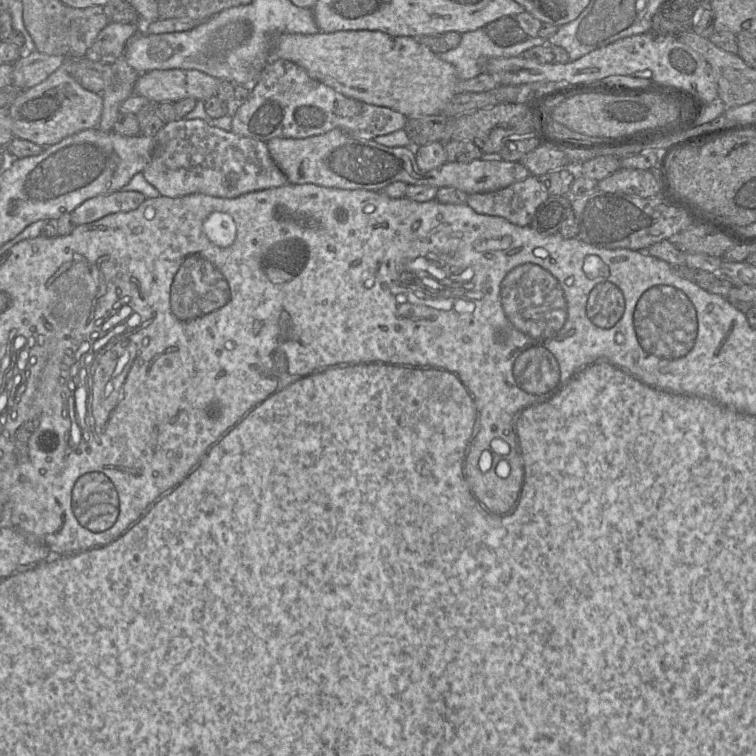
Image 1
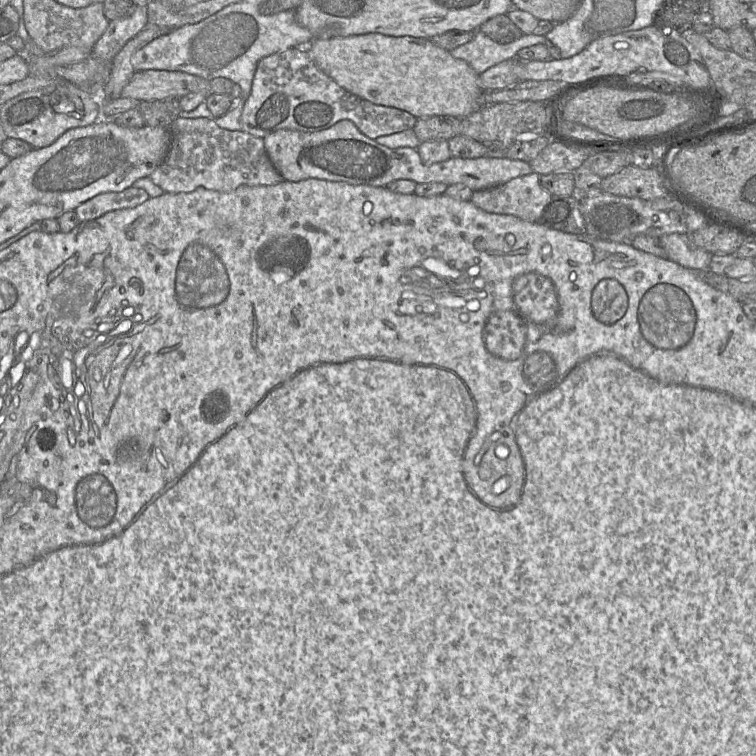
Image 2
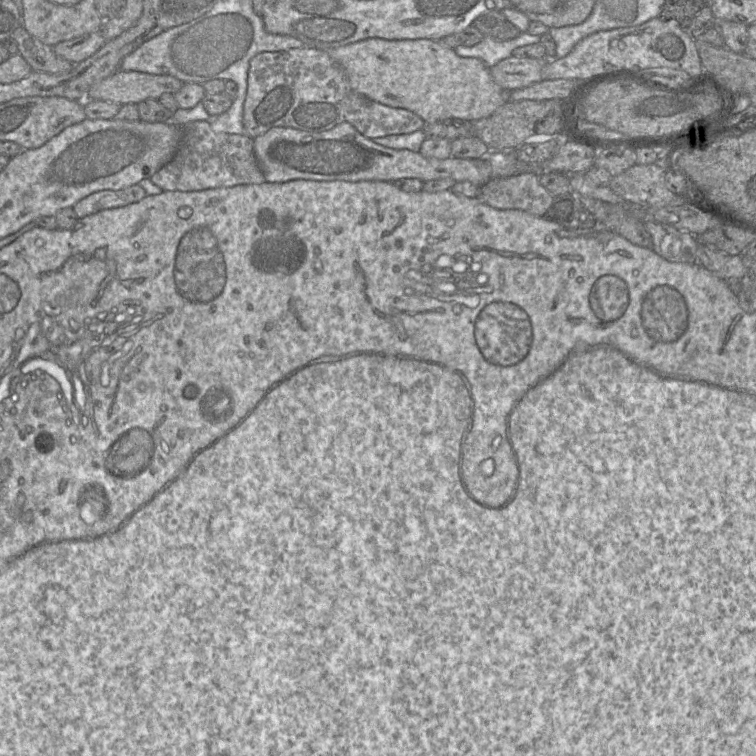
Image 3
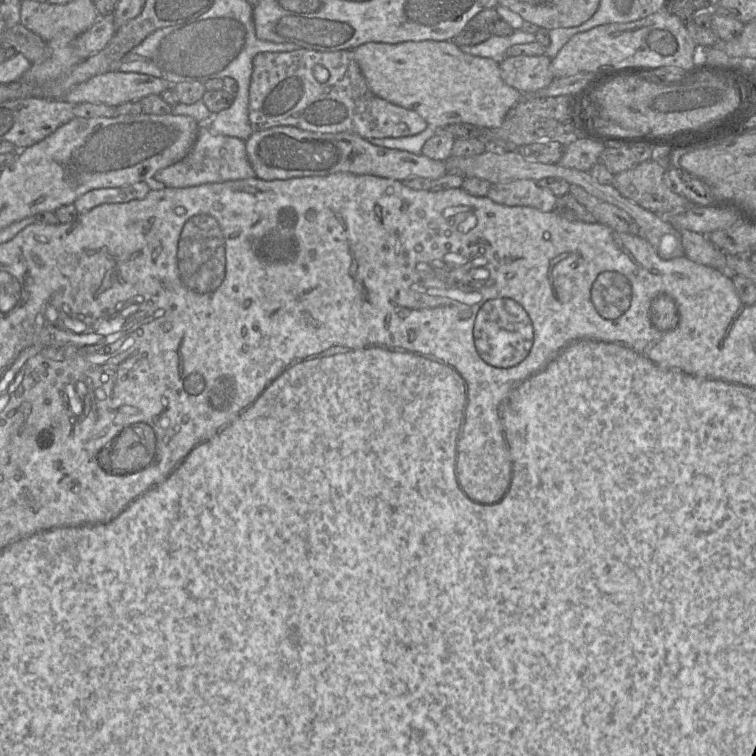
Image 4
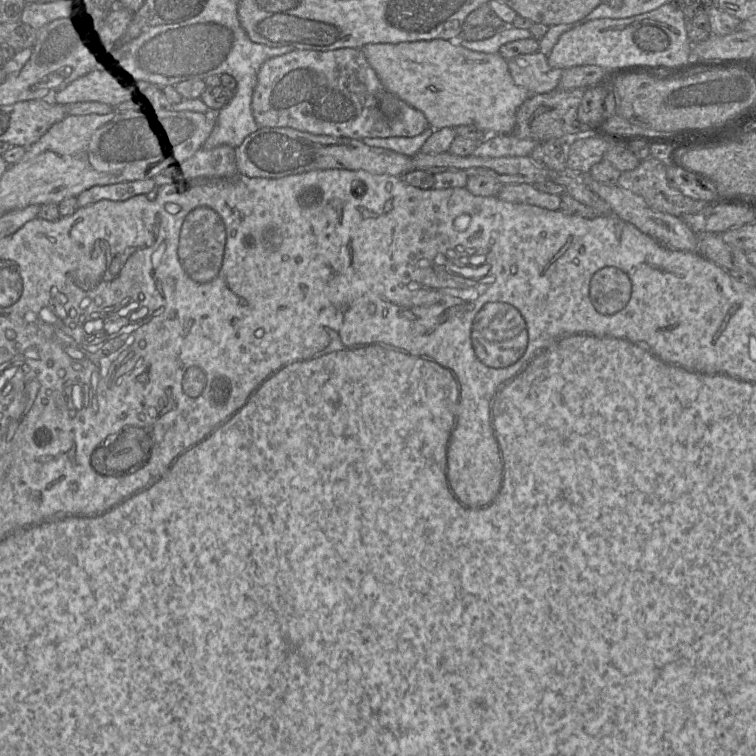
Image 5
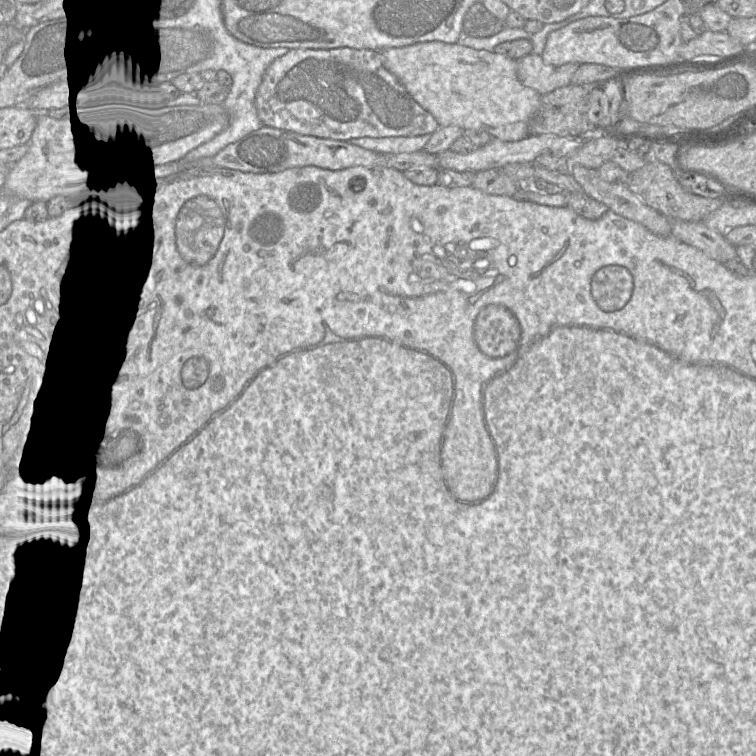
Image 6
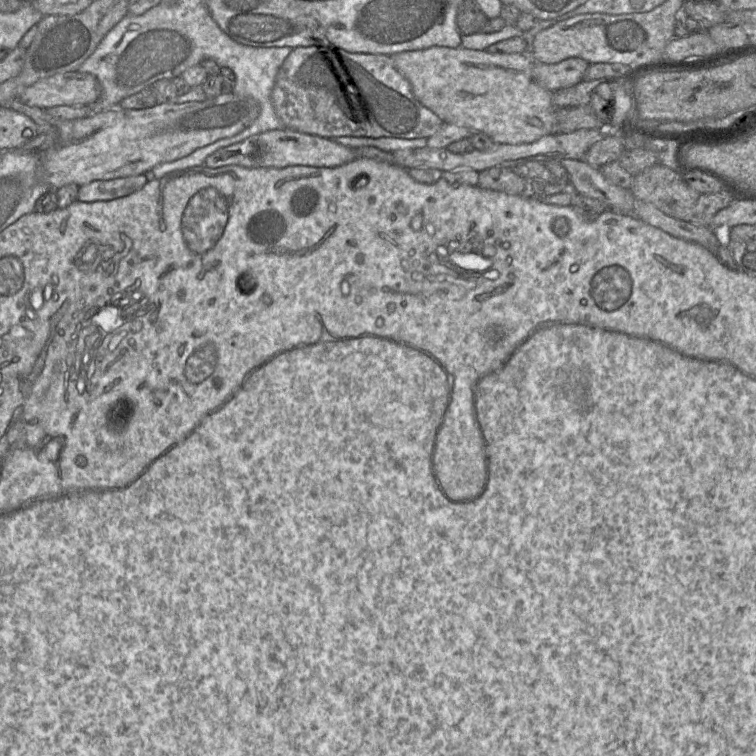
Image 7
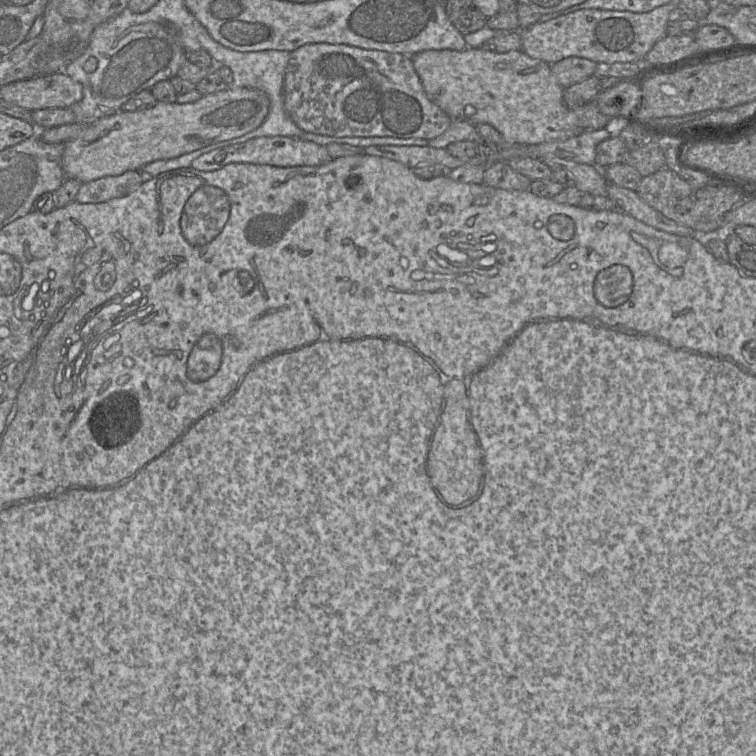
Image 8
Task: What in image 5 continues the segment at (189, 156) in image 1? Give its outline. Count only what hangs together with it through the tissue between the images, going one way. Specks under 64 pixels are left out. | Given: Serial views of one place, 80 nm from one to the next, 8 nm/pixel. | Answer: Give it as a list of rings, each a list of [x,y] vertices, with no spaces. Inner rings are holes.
[[[227,145],[200,148],[192,156],[165,168],[161,174],[168,180],[190,178],[223,178],[238,173],[235,148]]]

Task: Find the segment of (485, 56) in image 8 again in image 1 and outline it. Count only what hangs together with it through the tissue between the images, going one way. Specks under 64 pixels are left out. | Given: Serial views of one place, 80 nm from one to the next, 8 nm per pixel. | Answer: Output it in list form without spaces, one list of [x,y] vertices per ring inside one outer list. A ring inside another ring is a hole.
[[[374,30],[277,34],[271,37],[271,58],[291,61],[344,96],[390,108],[407,118],[441,114],[460,81],[455,67],[418,39]]]

